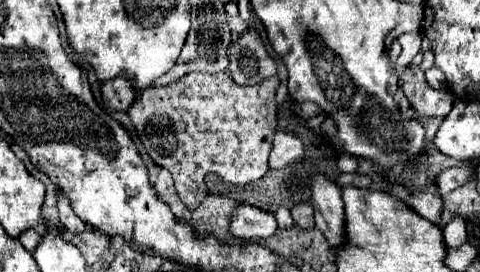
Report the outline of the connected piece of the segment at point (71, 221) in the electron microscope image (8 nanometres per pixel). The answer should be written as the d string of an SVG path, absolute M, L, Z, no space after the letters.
M59 194L59 198L57 198L57 208L59 208L61 226L67 230L67 234L79 234L85 230L85 222L75 216L75 212L69 206L69 200L63 194Z

